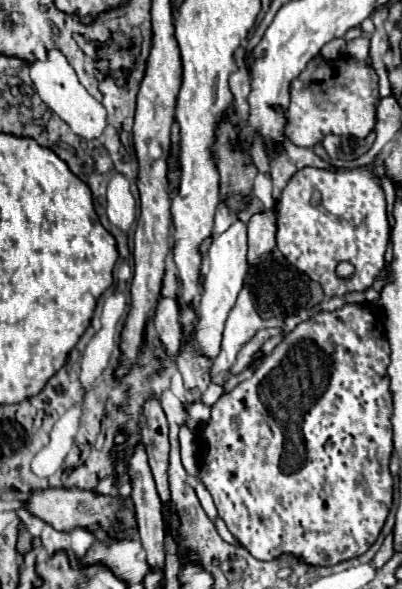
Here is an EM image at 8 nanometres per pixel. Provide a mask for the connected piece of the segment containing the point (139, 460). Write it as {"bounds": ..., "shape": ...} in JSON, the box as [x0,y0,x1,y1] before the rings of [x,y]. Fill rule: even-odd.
{"bounds":[130,440,164,568],"shape":[[[142,440],[138,446],[134,446],[134,454],[130,454],[130,486],[132,486],[132,500],[136,506],[136,518],[140,526],[140,538],[144,544],[144,550],[148,552],[148,564],[154,568],[164,568],[164,522],[162,522],[162,502],[156,492],[156,484],[152,478],[152,470],[148,464],[146,446]]]}

